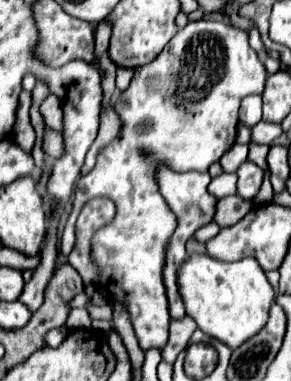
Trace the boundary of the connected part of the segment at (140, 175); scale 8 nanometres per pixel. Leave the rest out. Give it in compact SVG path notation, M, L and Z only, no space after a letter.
M206 19L190 21L184 29L180 29L170 39L170 43L164 47L164 51L160 51L160 55L152 63L144 67L136 67L130 87L114 103L114 109L122 119L120 135L98 155L94 169L88 175L82 175L76 183L74 207L62 233L60 251L64 255L72 251L76 217L86 201L94 197L110 197L116 203L118 213L116 213L114 223L102 227L92 239L92 259L100 267L102 281L110 287L118 285L118 297L108 297L108 299L118 299L128 305L134 331L144 351L152 347L164 349L164 343L168 341L170 315L168 315L168 299L166 299L162 269L166 263L164 251L166 251L168 239L172 237L172 231L176 229L176 215L172 213L168 203L162 199L158 185L152 177L154 165L164 161L178 172L192 169L200 173L208 171L210 165L216 163L234 145L240 101L246 95L262 93L264 81L266 81L266 69L262 61L258 59L256 51L248 45L248 35L244 31L236 27L228 27L218 21L206 21Z

